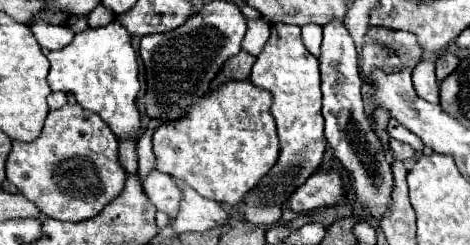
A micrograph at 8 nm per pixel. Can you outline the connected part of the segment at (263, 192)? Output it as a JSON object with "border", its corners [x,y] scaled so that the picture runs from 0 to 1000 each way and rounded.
{"border":[[[598,90],[577,106],[577,155],[538,261],[534,343],[577,376],[581,392],[577,465],[589,498],[598,629],[572,710],[509,833],[509,865],[543,922],[572,922],[598,890],[615,800],[679,686],[691,620],[687,465],[679,441],[679,253],[649,204],[636,106]]]}

